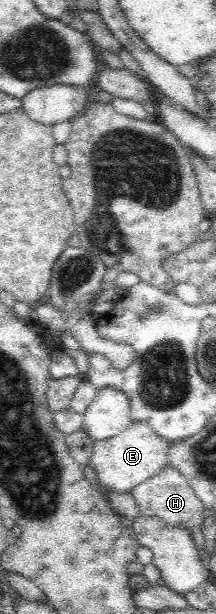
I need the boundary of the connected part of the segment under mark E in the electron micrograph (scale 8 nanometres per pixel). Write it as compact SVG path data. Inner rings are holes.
M132 421L121 433L94 443L90 466L103 485L107 485L111 490L127 493L168 465L170 445L171 442L157 435L146 421Z

